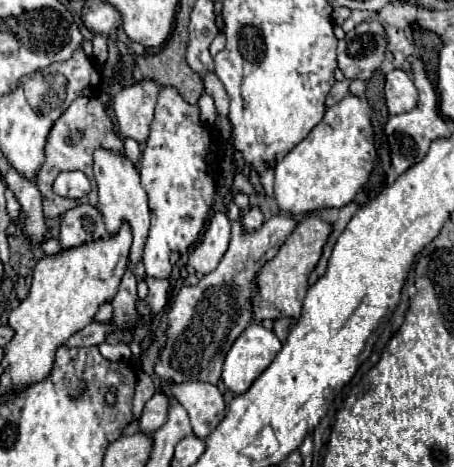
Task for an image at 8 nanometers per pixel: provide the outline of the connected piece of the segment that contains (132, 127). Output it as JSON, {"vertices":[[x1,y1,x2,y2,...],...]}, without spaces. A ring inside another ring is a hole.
{"vertices":[[141,81,121,89,115,95,113,111,117,129,123,137,135,139,137,143,143,143,147,139,159,89,161,87,155,81]]}

